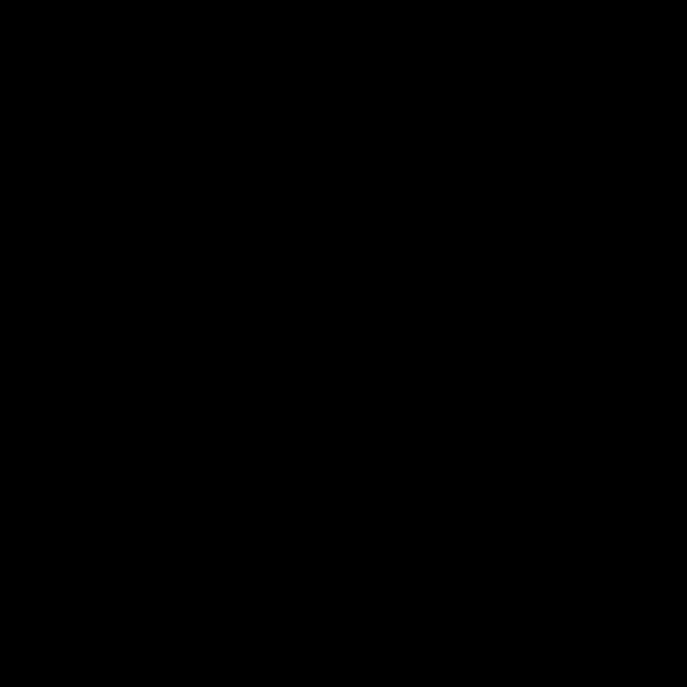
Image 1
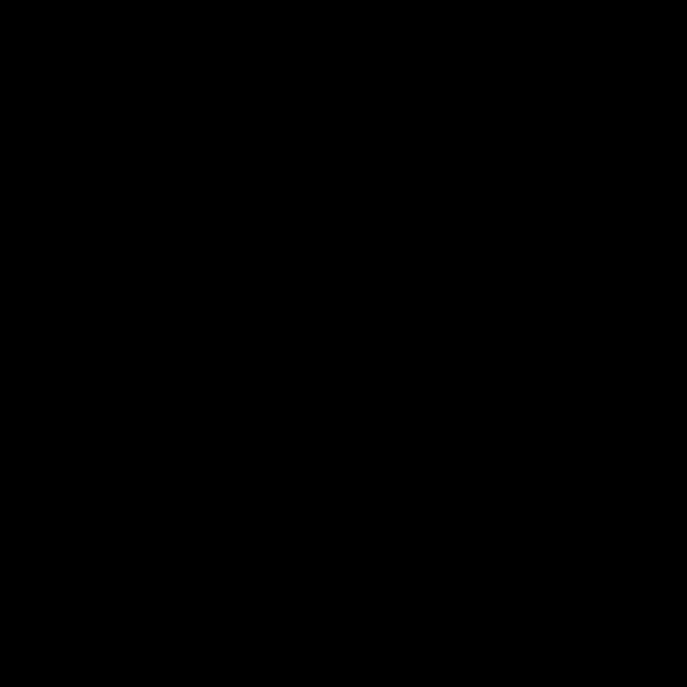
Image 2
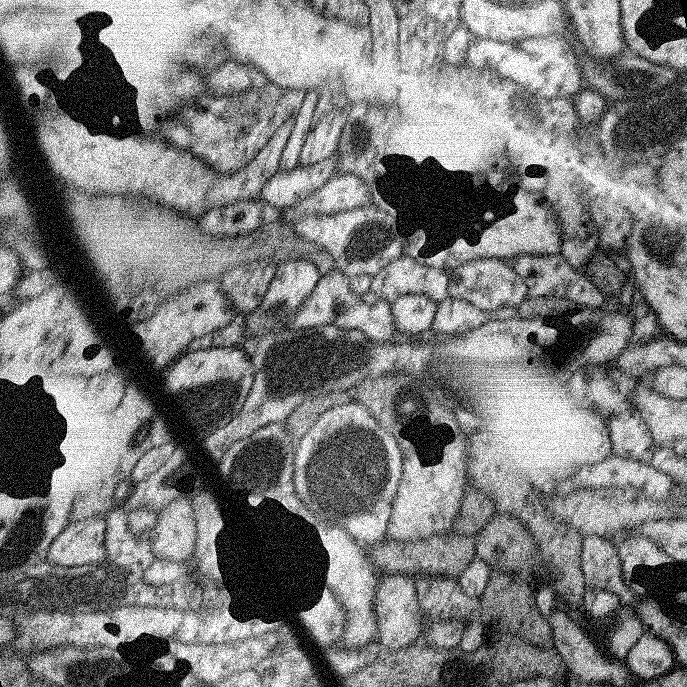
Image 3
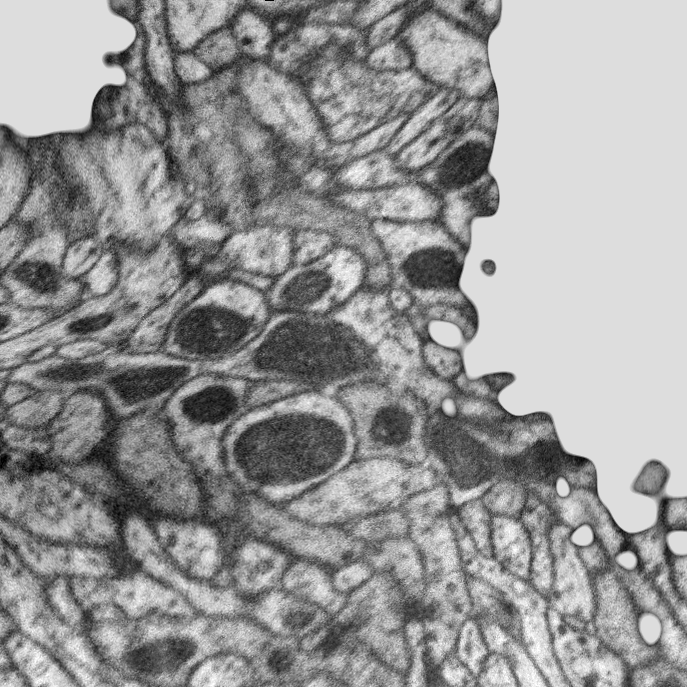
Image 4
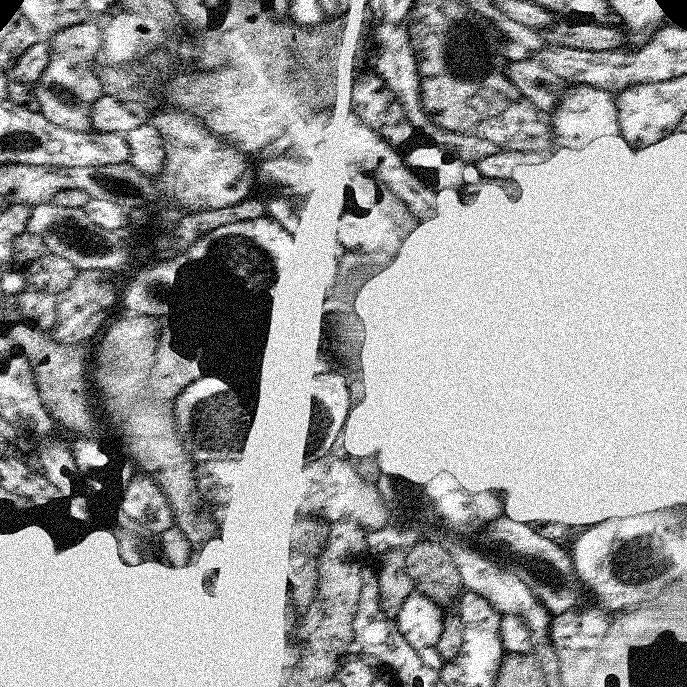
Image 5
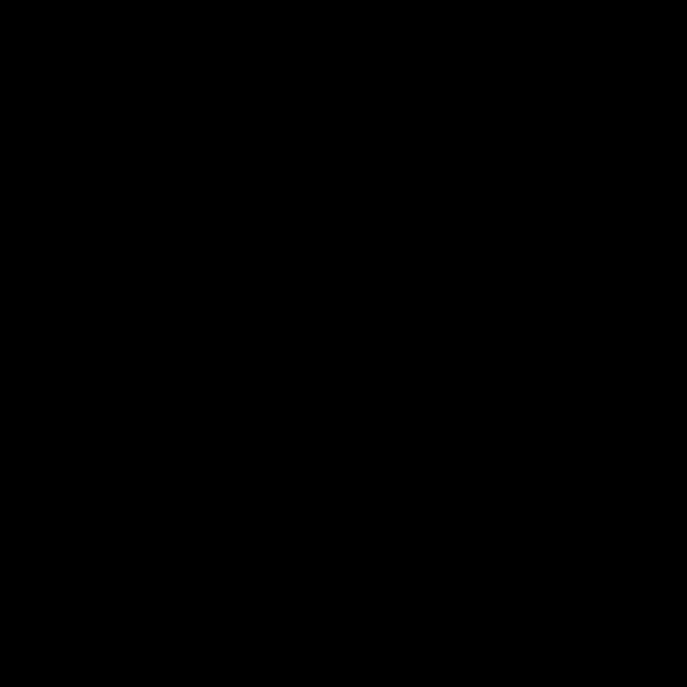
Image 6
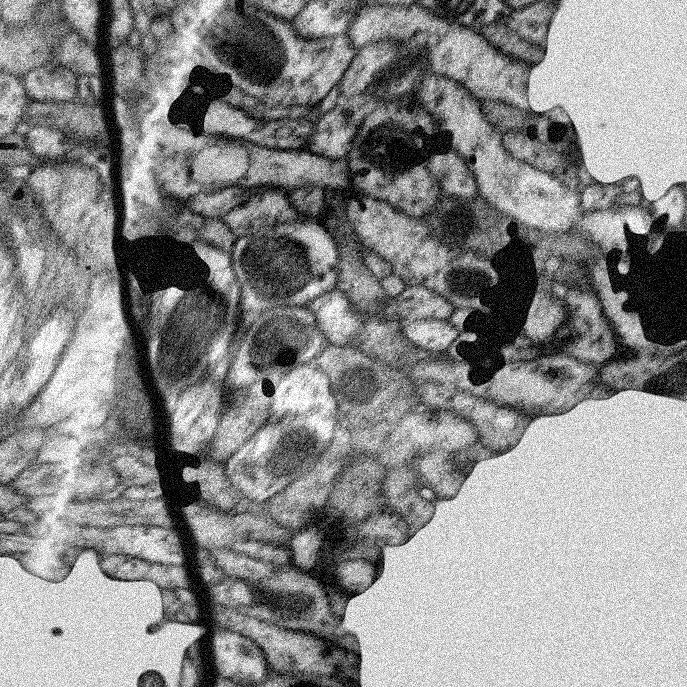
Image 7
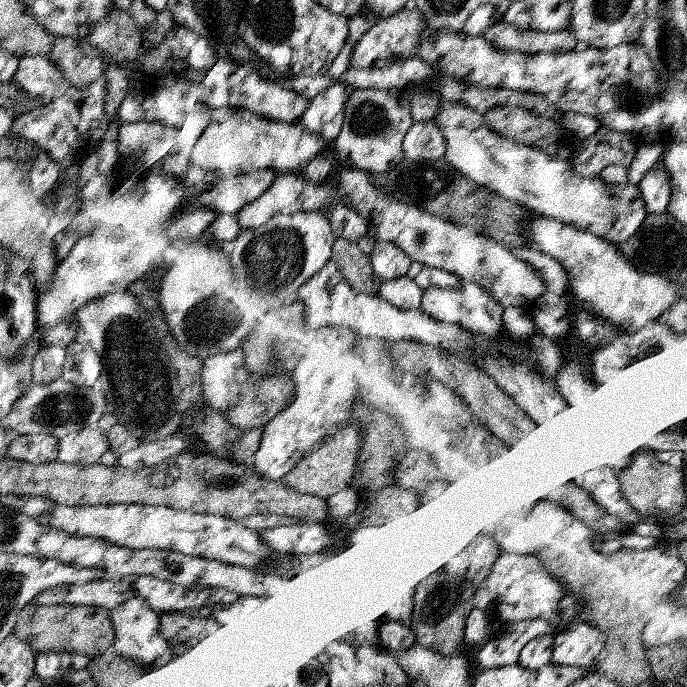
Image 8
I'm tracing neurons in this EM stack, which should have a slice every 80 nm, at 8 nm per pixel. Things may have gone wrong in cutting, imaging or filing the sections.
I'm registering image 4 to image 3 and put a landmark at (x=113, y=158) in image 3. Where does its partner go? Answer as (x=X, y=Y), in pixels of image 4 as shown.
(x=273, y=105)

